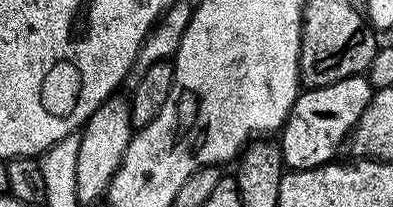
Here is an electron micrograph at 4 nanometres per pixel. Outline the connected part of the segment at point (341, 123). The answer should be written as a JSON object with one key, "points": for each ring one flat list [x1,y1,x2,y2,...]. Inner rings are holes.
{"points":[[364,75,338,79,317,89,305,88,284,120,284,128,279,130,280,160,289,170,317,169,320,165,329,164,340,144,343,146,349,140,373,92,372,84]]}

